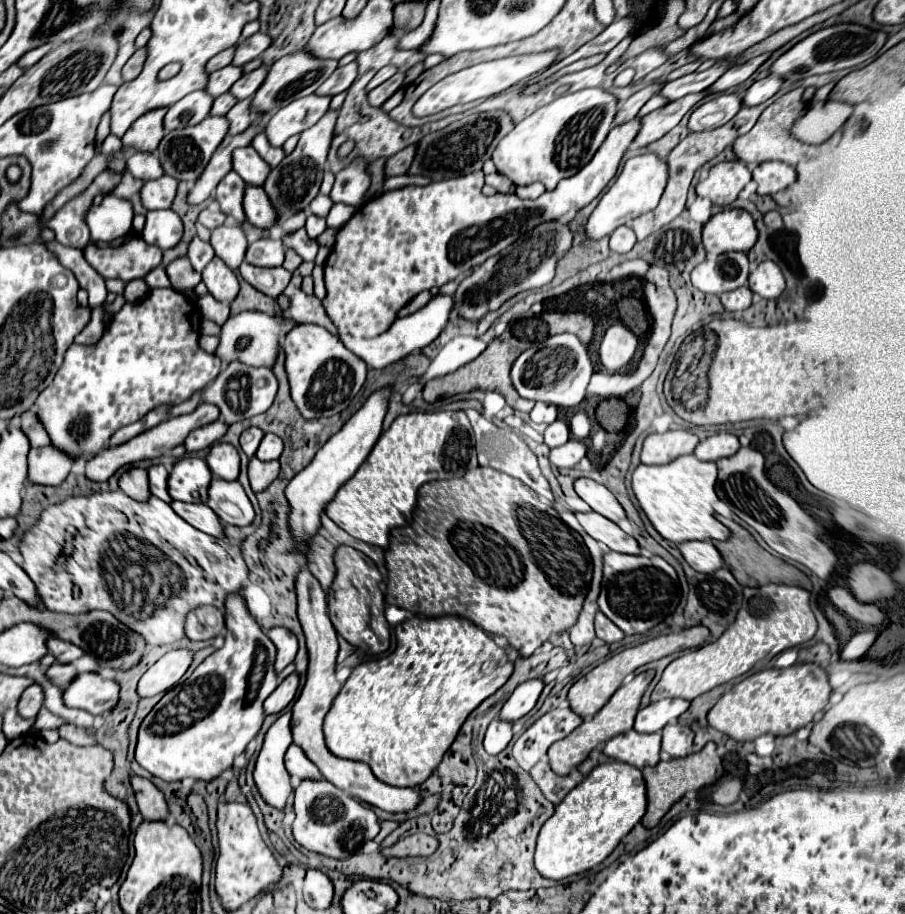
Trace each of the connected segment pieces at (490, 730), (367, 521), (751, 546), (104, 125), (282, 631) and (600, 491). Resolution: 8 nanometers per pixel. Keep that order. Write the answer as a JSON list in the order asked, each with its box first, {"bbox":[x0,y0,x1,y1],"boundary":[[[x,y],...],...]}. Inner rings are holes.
[{"bbox":[485,717,513,755],"boundary":[[[495,717],[489,727],[487,727],[487,733],[485,733],[485,751],[489,755],[497,755],[499,751],[503,751],[509,741],[513,737],[513,721],[505,721],[505,719],[499,719]]]},{"bbox":[325,411,477,547],"boundary":[[[463,411],[399,415],[379,437],[357,473],[327,503],[325,513],[351,537],[387,547],[389,531],[409,523],[417,489],[423,483],[461,477],[473,467],[477,467],[475,437]]]},{"bbox":[713,515,811,591],"boundary":[[[717,515],[717,519],[731,531],[731,535],[727,541],[713,541],[713,545],[721,553],[725,565],[729,567],[729,571],[733,573],[733,577],[737,579],[739,585],[759,587],[759,585],[767,585],[767,583],[783,583],[783,585],[797,585],[797,587],[811,591],[811,581],[803,571],[799,571],[795,565],[785,563],[783,559],[767,553],[763,547],[759,547],[759,543],[751,537],[751,533],[745,531],[741,525],[737,525],[733,519],[725,519],[721,515]]]},{"bbox":[95,111,111,153],"boundary":[[[107,111],[107,113],[103,115],[98,125],[97,130],[99,131],[97,133],[97,139],[95,143],[95,153],[99,151],[103,137],[107,136],[110,133],[110,119],[111,119],[110,111]]]},{"bbox":[267,627,297,673],"boundary":[[[273,627],[273,629],[269,629],[267,637],[277,647],[275,671],[281,673],[289,663],[293,663],[293,659],[297,655],[297,637],[289,629],[285,629],[285,627]]]},{"bbox":[575,477,625,523],"boundary":[[[581,477],[575,481],[575,493],[597,513],[601,513],[603,517],[607,517],[609,521],[617,523],[621,519],[625,519],[625,511],[619,505],[619,501],[611,495],[611,491],[607,491],[607,487],[603,487],[601,483]]]}]

